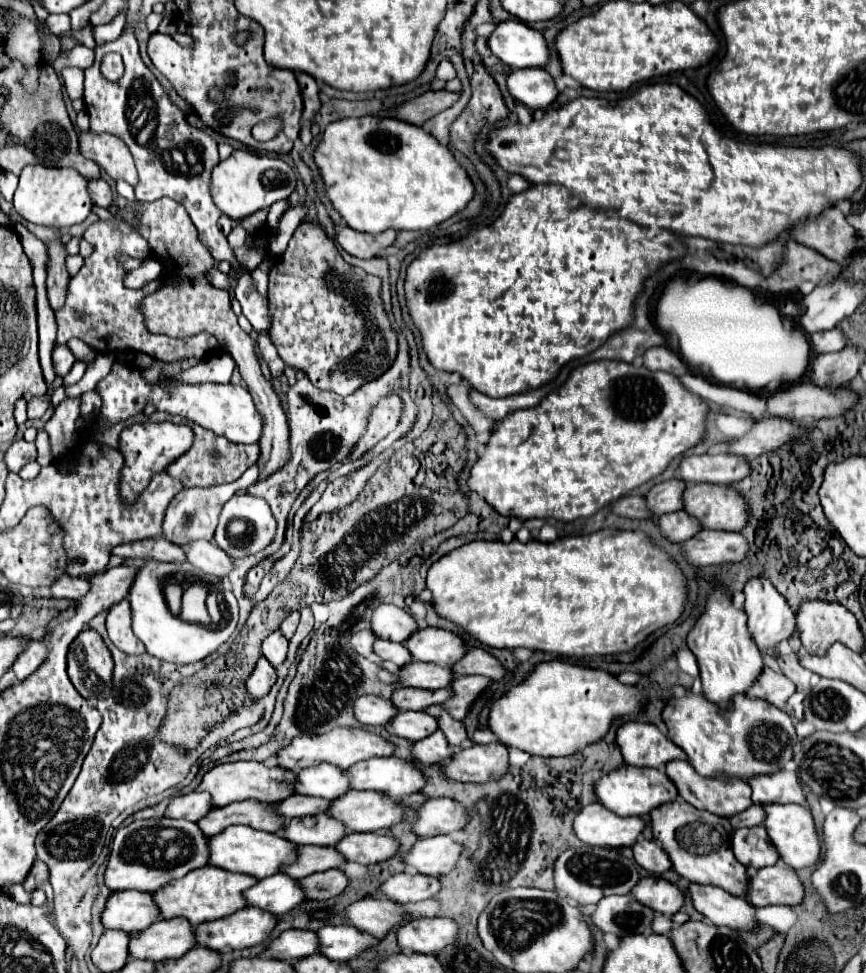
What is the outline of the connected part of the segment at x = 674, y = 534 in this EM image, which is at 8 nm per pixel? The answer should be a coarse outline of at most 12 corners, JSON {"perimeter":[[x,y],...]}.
{"perimeter":[[685,511],[661,515],[661,535],[687,541],[701,529]]}

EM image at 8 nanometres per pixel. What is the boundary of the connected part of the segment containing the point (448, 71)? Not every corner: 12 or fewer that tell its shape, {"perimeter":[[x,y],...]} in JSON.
{"perimeter":[[441,61],[435,79],[455,79],[455,69],[449,61]]}

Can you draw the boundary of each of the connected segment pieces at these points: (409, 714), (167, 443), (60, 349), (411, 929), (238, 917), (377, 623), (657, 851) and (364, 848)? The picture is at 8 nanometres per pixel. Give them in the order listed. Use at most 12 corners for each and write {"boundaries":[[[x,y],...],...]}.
{"boundaries":[[[401,711],[385,725],[389,735],[419,741],[437,729],[425,711]],[[175,423],[121,433],[121,495],[127,503],[193,443]],[[55,345],[53,367],[57,375],[67,375],[75,355],[67,345]],[[445,917],[411,919],[397,929],[403,951],[437,953],[457,937]],[[255,907],[195,927],[197,945],[235,951],[267,939],[277,919]],[[379,605],[371,631],[403,643],[417,629],[401,607]],[[639,839],[631,849],[637,865],[651,875],[671,869],[655,841]],[[349,833],[335,849],[345,861],[381,863],[399,843],[387,833]]]}

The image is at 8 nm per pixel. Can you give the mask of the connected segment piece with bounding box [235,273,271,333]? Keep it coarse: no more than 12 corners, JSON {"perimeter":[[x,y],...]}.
{"perimeter":[[241,275],[235,297],[257,333],[269,331],[267,299]]}

